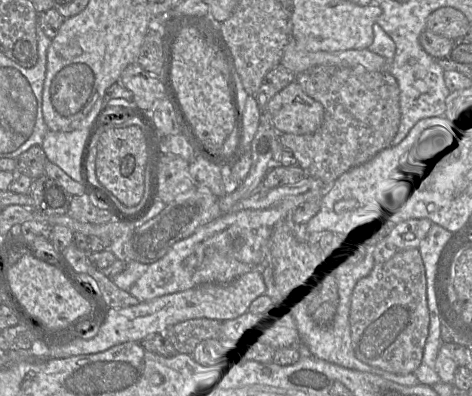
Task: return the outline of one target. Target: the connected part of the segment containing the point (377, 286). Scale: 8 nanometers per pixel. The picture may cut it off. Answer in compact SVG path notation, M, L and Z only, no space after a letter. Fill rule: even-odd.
M412 248L396 253L392 258L382 264L374 264L373 270L364 278L360 279L354 287L351 296L349 324L351 329L351 341L355 356L365 364L380 368L397 375L407 375L414 373L420 366L424 354L424 347L429 334L430 315L427 302L427 286L425 267L418 248Z

